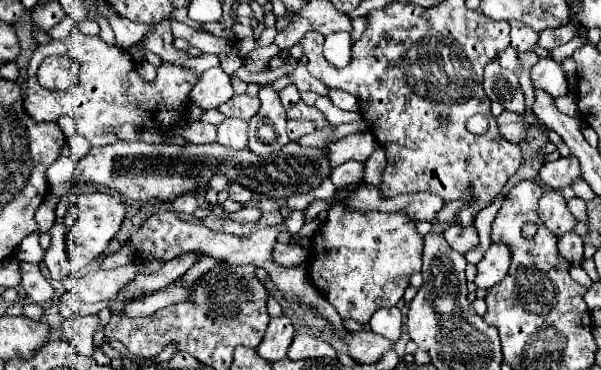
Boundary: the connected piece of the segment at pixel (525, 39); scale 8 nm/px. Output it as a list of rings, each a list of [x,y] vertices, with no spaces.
[[[509,21],[509,25],[511,25],[511,45],[515,51],[531,51],[537,45],[539,39],[537,31],[531,31],[531,27],[519,21]]]

